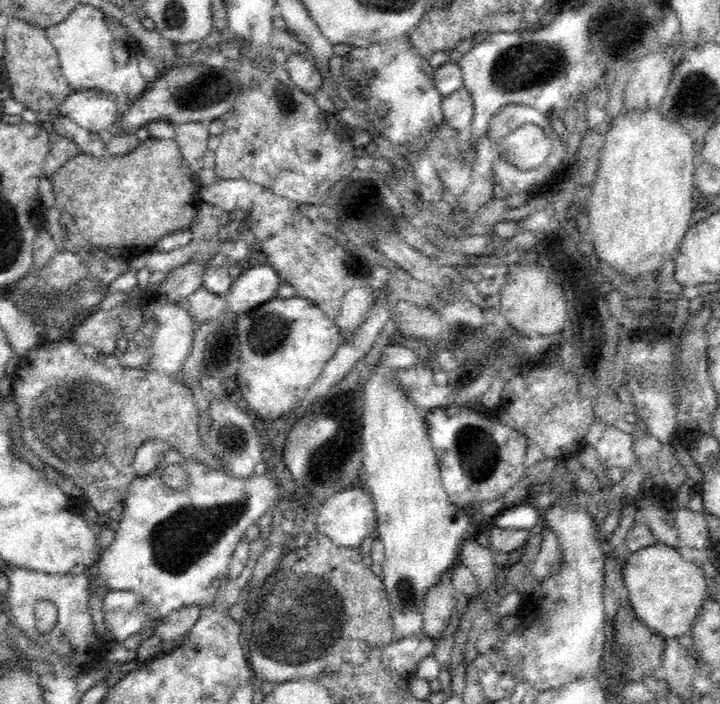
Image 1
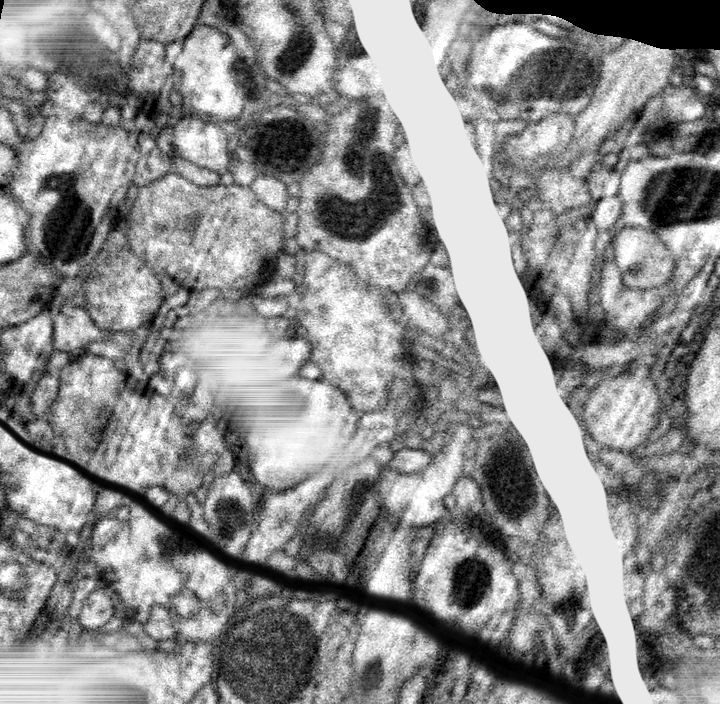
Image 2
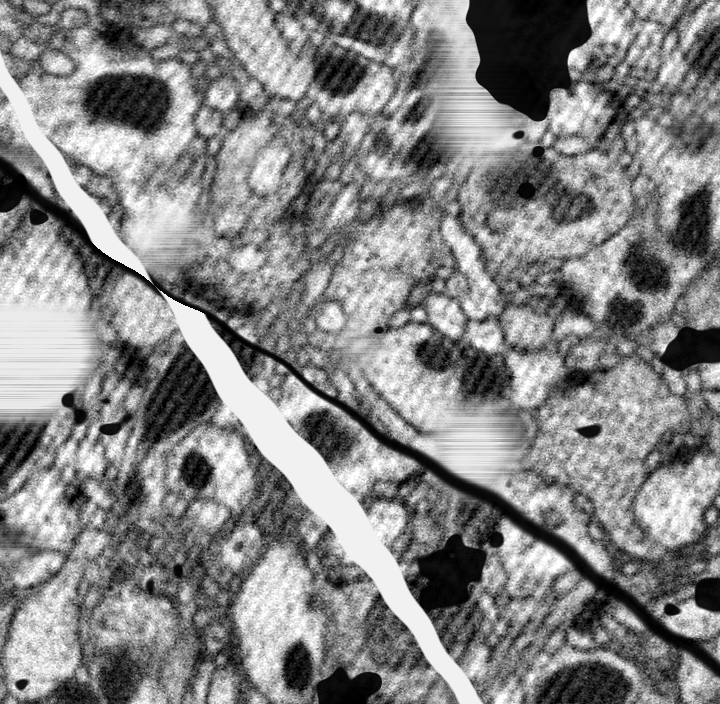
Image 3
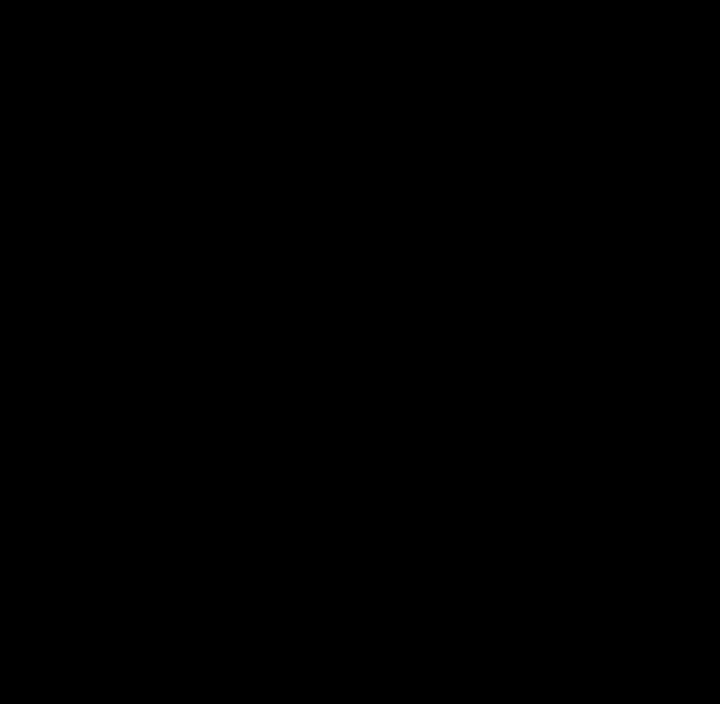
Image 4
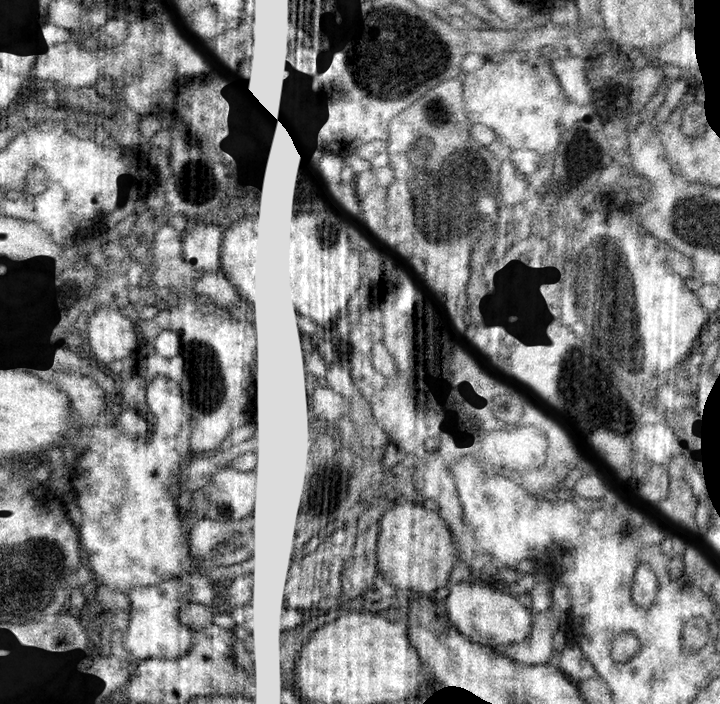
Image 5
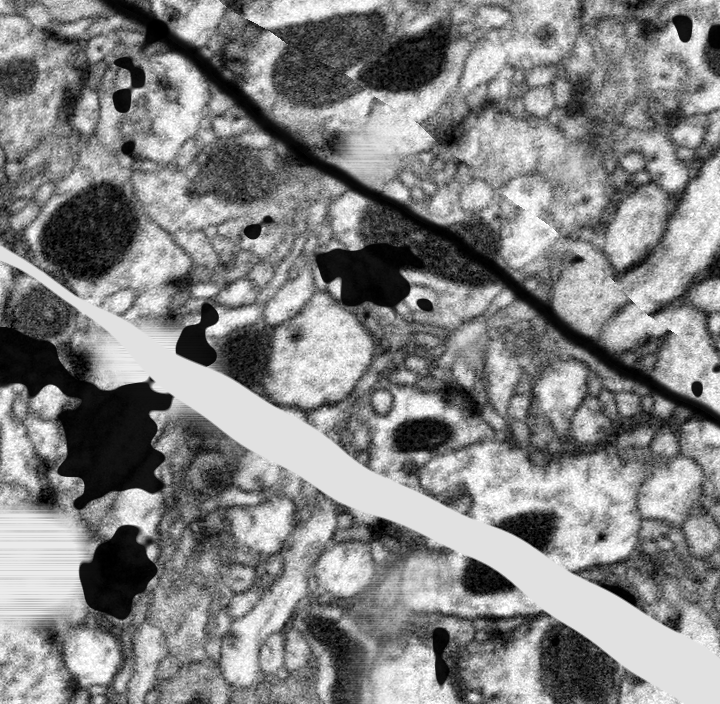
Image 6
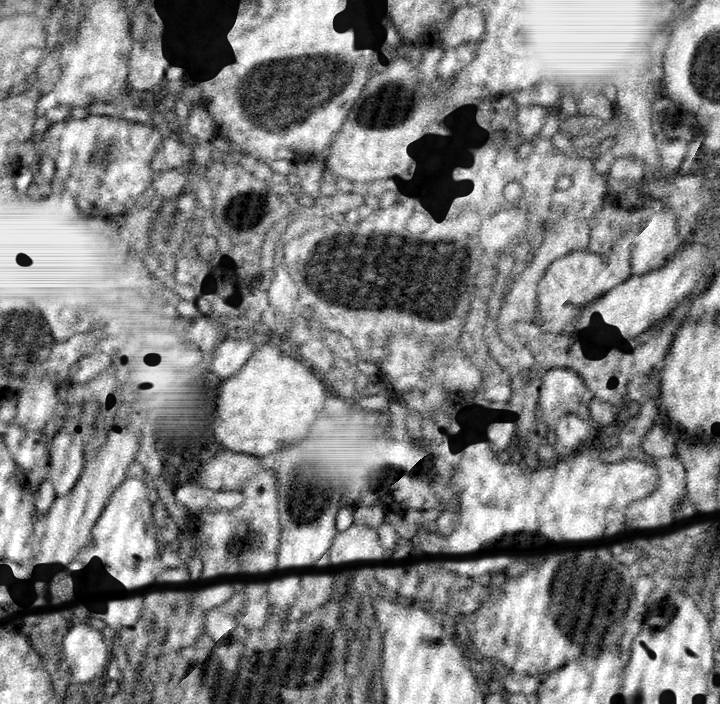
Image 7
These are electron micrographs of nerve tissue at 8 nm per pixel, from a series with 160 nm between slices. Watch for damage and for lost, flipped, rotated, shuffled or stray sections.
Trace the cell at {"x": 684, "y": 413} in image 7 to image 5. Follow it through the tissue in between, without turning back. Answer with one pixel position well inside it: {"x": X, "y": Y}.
{"x": 362, "y": 662}

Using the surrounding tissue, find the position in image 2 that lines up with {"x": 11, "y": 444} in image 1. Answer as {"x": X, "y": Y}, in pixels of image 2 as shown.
{"x": 37, "y": 429}

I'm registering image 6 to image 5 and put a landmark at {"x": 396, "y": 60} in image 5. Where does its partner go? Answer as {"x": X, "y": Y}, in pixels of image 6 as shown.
{"x": 98, "y": 231}

